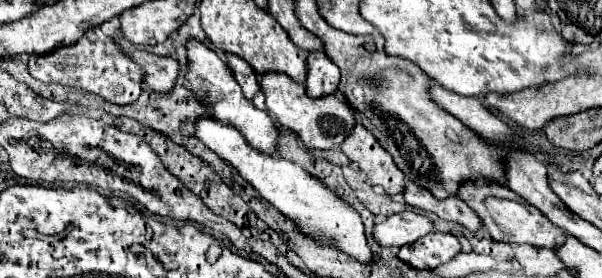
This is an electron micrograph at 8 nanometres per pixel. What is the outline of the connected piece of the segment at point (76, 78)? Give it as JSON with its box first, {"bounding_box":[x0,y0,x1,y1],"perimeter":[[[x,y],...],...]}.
{"bounding_box":[28,27,144,105],"perimeter":[[[90,27],[88,35],[78,39],[72,47],[60,47],[60,51],[52,51],[44,57],[32,55],[28,61],[28,69],[30,75],[42,83],[58,83],[58,85],[84,89],[88,93],[100,95],[110,103],[120,103],[120,105],[134,103],[142,93],[142,85],[144,85],[144,71],[130,57],[126,57],[116,47],[112,37],[100,31],[100,27]]]}

